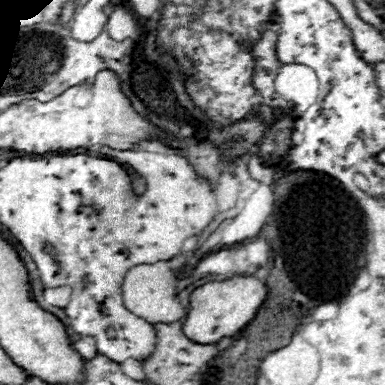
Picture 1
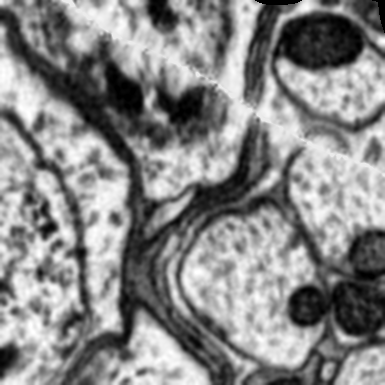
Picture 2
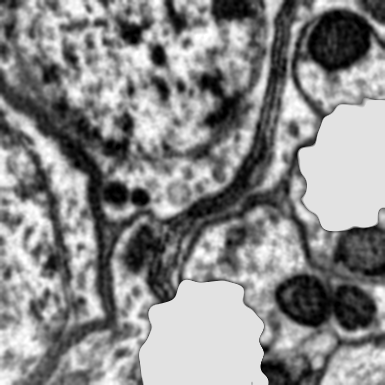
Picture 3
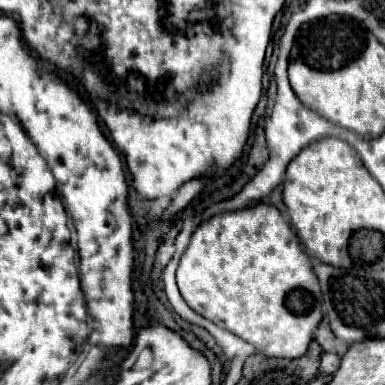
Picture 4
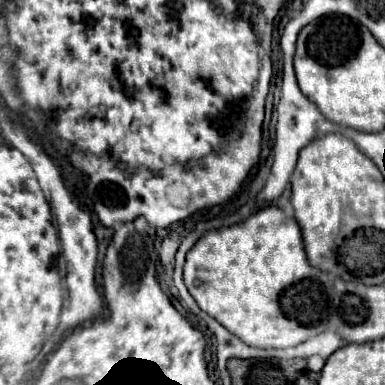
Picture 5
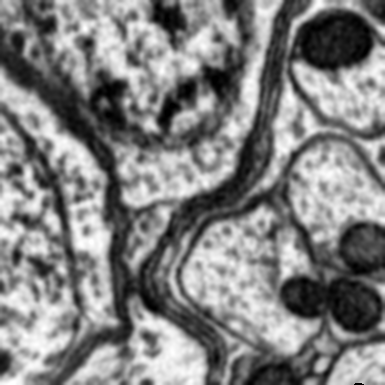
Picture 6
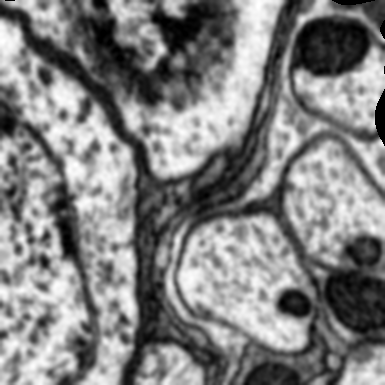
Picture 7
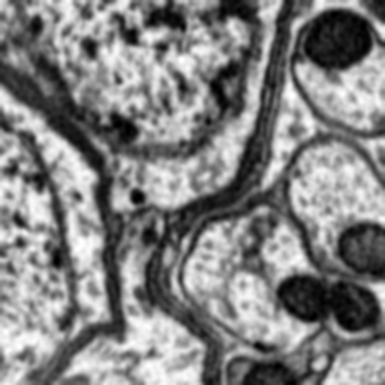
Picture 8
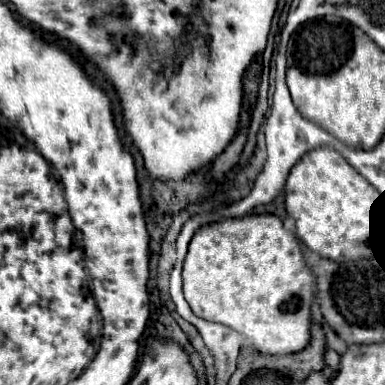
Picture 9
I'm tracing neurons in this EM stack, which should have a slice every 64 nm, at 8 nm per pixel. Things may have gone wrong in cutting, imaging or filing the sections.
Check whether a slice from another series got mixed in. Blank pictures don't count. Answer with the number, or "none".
1

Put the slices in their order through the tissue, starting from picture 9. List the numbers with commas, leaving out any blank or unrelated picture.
9, 7, 4, 2, 6, 8, 3, 5

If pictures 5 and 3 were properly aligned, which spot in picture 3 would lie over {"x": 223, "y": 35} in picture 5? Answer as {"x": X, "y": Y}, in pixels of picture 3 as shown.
{"x": 226, "y": 33}

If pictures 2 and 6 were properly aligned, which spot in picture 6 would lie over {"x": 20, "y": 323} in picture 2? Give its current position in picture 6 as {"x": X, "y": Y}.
{"x": 15, "y": 326}

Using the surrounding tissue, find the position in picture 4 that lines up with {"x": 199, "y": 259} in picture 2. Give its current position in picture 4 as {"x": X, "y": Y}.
{"x": 194, "y": 264}

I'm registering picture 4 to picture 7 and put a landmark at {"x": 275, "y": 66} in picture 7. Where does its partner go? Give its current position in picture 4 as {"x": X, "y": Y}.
{"x": 270, "y": 66}

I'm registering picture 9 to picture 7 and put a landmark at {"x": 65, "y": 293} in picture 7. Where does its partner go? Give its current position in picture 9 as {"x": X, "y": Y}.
{"x": 68, "y": 292}

